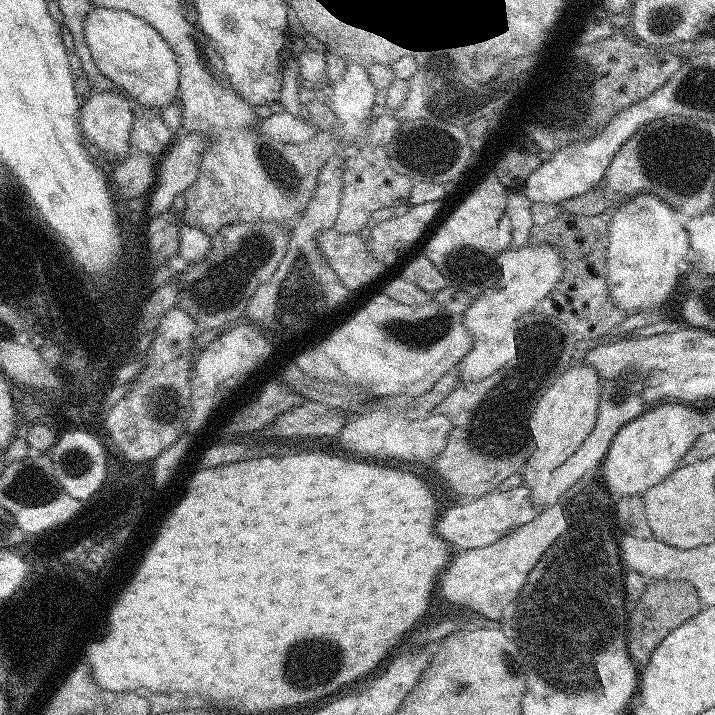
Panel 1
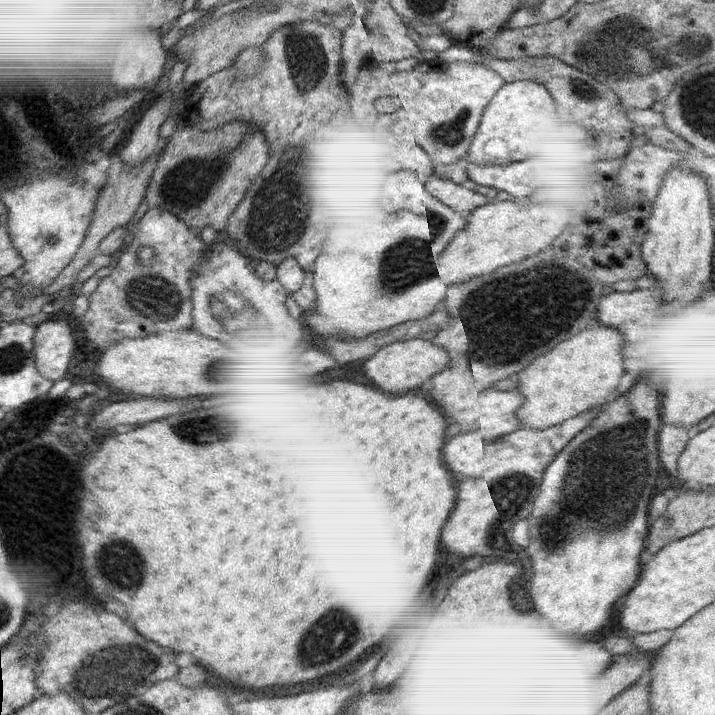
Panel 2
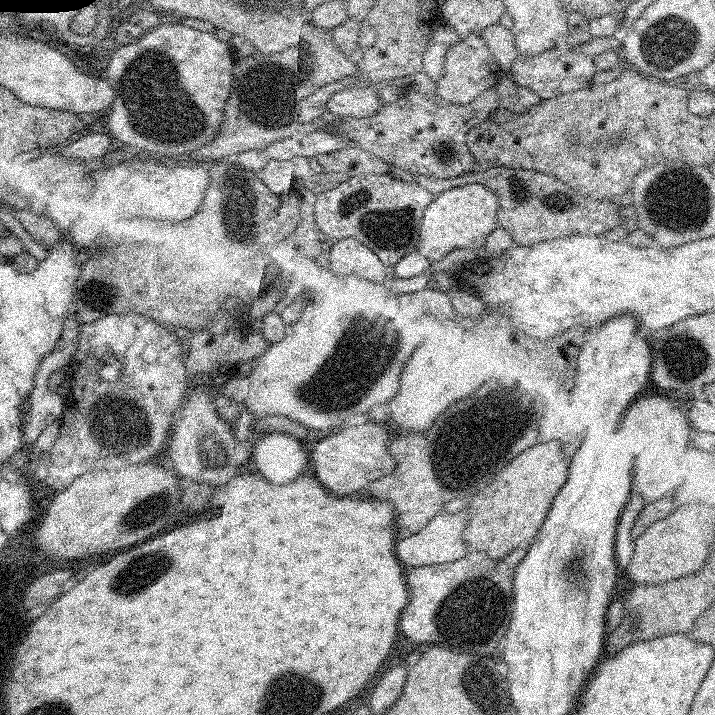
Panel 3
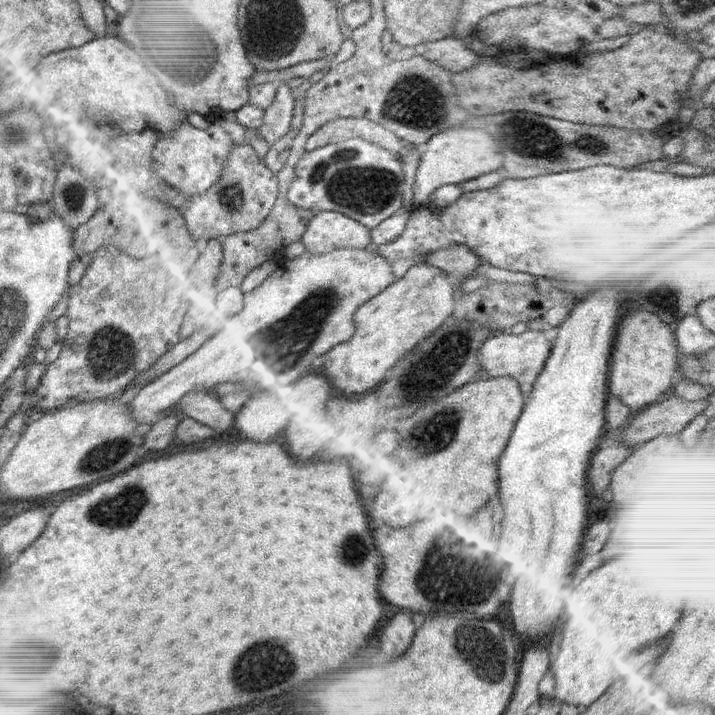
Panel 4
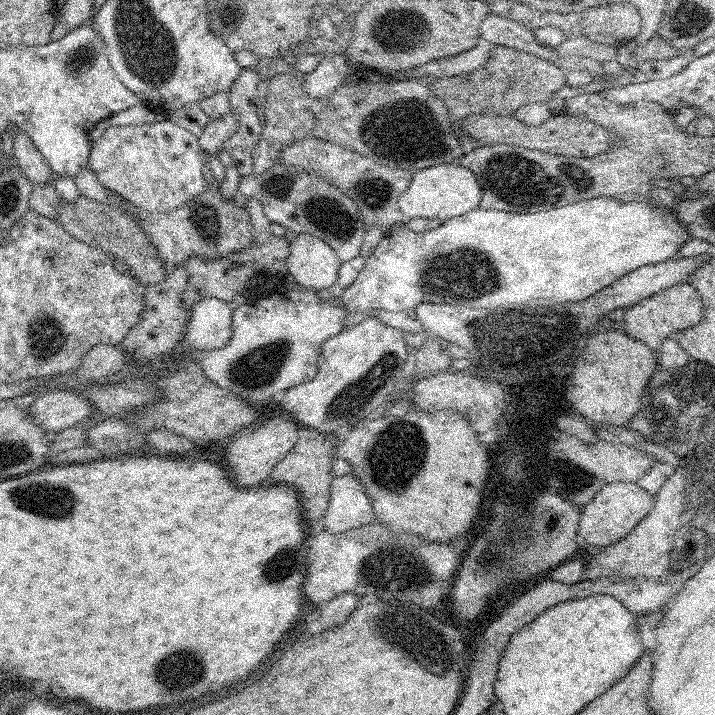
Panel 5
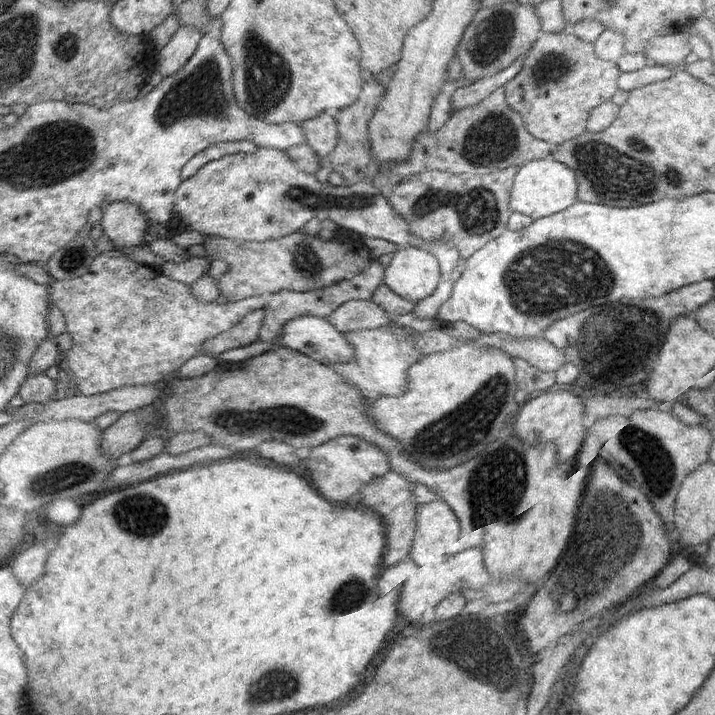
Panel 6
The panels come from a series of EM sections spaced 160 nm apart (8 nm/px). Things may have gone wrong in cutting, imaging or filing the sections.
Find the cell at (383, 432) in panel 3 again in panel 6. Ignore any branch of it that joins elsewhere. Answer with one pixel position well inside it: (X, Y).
(341, 466)

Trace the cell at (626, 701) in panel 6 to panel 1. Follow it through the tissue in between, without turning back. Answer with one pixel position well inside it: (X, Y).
(689, 672)

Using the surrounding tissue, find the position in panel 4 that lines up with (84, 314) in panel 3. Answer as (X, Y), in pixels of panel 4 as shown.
(94, 251)

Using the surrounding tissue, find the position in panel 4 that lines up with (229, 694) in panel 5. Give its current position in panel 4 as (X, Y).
(305, 695)

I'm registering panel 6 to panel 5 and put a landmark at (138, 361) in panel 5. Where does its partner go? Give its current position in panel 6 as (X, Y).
(232, 365)

